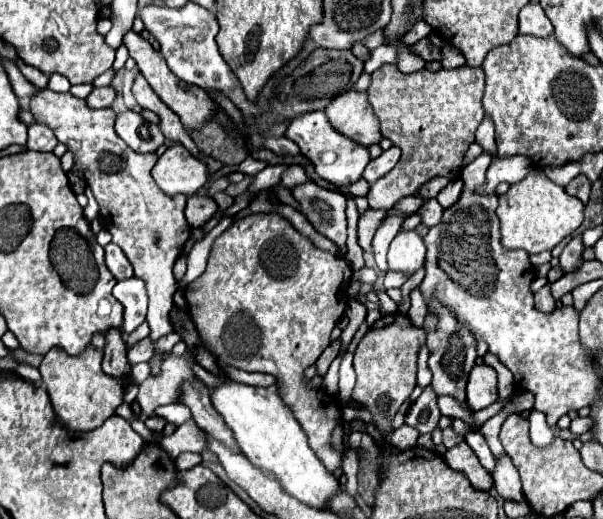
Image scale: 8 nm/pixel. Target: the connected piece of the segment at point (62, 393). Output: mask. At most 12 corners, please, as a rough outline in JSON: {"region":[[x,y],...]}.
{"region":[[50,350],[40,364],[68,430],[94,430],[128,380],[102,374],[102,352]]}

